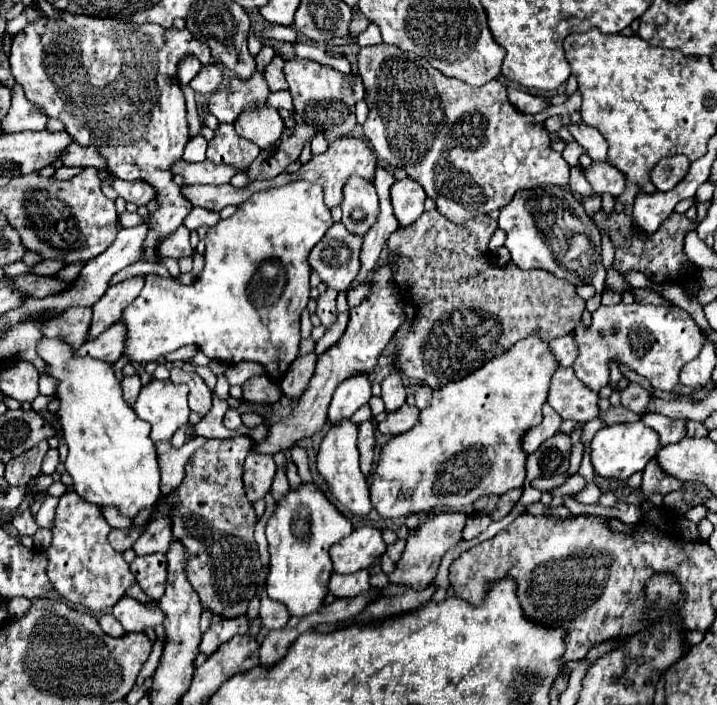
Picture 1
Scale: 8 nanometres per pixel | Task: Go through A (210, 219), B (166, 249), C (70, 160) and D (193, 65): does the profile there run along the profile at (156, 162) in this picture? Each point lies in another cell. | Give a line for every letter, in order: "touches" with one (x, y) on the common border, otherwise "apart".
A: touches (186, 216)
B: touches (166, 237)
C: touches (96, 148)
D: touches (179, 64)

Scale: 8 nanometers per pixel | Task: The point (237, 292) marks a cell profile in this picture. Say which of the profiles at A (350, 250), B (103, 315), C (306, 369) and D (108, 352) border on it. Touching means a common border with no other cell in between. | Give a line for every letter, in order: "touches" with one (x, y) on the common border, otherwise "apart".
A: touches (314, 247)
B: touches (135, 298)
C: touches (289, 368)
D: touches (124, 335)

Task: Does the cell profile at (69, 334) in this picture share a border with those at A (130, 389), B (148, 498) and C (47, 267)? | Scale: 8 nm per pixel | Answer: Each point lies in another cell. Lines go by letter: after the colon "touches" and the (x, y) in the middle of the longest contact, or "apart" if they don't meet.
A: apart
B: touches (62, 340)
C: apart

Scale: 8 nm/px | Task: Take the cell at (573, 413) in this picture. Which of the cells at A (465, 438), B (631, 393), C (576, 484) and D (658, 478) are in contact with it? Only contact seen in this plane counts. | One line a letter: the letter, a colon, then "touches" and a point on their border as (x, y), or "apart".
A: touches (550, 383)
B: apart
C: apart
D: apart

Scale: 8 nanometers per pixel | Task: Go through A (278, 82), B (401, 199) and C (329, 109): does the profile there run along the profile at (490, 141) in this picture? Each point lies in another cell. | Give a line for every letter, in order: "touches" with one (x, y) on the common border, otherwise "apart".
A: apart
B: touches (420, 185)
C: touches (362, 84)

